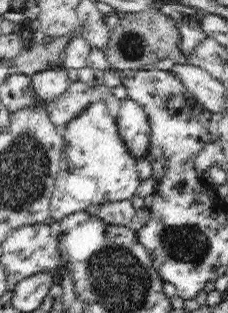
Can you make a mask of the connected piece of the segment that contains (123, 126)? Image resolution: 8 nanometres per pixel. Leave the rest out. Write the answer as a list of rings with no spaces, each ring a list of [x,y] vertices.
[[[129,98],[120,102],[119,111],[116,112],[116,124],[122,140],[129,152],[137,159],[142,159],[149,150],[151,142],[151,126],[148,115],[143,107]]]

